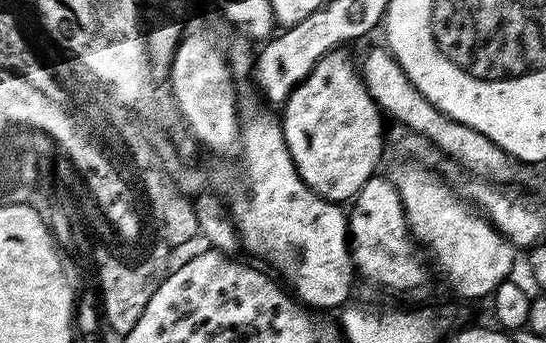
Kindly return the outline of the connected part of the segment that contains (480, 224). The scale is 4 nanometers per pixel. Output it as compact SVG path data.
M413 162L405 163L409 164L403 165L397 173L392 173L391 179L397 188L401 206L405 209L413 239L431 253L432 263L433 260L437 263L446 286L455 295L462 296L457 298L465 301L477 300L480 296L492 297L495 289L514 275L513 243L500 235L458 193L457 197L435 173L425 168L416 168Z

